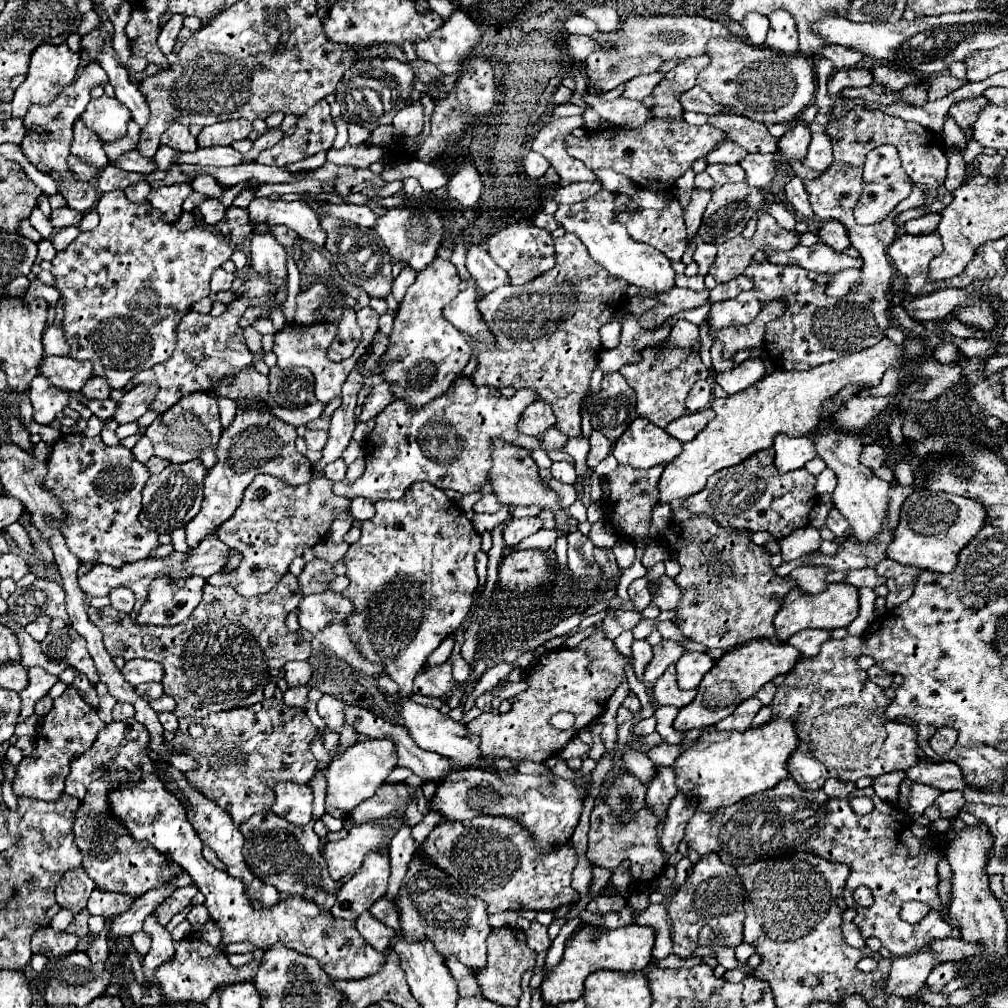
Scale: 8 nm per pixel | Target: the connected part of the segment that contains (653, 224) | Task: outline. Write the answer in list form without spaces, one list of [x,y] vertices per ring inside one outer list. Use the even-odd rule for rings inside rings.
[[[676,200],[668,208],[661,210],[622,212],[622,216],[616,216],[616,220],[628,228],[634,240],[650,244],[668,259],[678,262],[681,261],[688,244],[686,242],[688,232],[682,216],[684,216],[684,210]]]

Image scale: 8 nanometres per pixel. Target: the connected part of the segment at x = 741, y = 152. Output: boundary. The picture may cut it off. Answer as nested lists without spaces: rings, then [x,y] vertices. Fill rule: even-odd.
[[[724,140],[724,144],[720,144],[712,152],[708,152],[704,156],[704,160],[706,160],[706,164],[738,164],[746,154],[748,152],[740,146],[736,146],[732,140]]]

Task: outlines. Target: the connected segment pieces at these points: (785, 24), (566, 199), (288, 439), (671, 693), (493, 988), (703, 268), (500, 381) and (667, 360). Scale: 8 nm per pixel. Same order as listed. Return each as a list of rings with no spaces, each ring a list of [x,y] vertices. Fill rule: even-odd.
[[[786,10],[772,12],[768,16],[770,30],[764,46],[772,48],[780,54],[796,54],[798,52],[798,34],[794,30],[794,18]]]
[[[594,180],[594,182],[574,182],[574,184],[558,188],[556,194],[554,194],[554,200],[558,204],[576,204],[576,202],[592,198],[600,188],[602,188],[602,184],[598,180]]]
[[[238,408],[232,424],[224,428],[218,448],[216,448],[216,458],[218,464],[208,470],[204,478],[204,500],[202,500],[202,510],[190,524],[186,524],[186,542],[190,548],[196,548],[198,542],[212,534],[218,524],[228,520],[234,510],[238,508],[242,500],[242,492],[246,486],[254,480],[258,472],[272,474],[286,484],[304,484],[310,480],[310,460],[302,456],[296,446],[296,428],[292,424],[286,424],[272,416],[268,410],[258,410],[258,408]]]
[[[668,666],[668,670],[654,682],[652,694],[654,694],[656,704],[682,708],[682,706],[686,706],[686,704],[690,704],[694,700],[696,690],[680,690],[678,684],[676,684],[674,666]]]
[[[508,926],[492,928],[490,936],[486,938],[486,944],[488,944],[488,964],[484,968],[474,970],[482,996],[500,1006],[516,1006],[518,998],[522,996],[522,988],[520,988],[522,974],[532,970],[536,956],[534,956],[534,952],[530,952],[530,948],[526,944],[526,936],[518,928],[508,928]]]
[[[700,244],[694,252],[694,262],[698,262],[698,266],[700,266],[698,274],[706,276],[708,266],[714,262],[714,258],[716,258],[716,244]]]
[[[564,234],[554,240],[556,250],[556,266],[542,276],[534,278],[522,286],[500,286],[494,292],[486,294],[478,300],[478,310],[494,336],[494,346],[484,346],[480,340],[470,336],[470,344],[478,358],[478,368],[470,376],[470,380],[478,386],[492,386],[492,388],[506,388],[514,386],[520,388],[534,388],[540,392],[540,398],[550,402],[556,414],[556,426],[566,436],[580,434],[580,406],[586,394],[590,392],[590,376],[598,364],[600,352],[600,328],[612,320],[620,310],[626,308],[626,288],[628,282],[610,276],[600,264],[590,260],[586,246],[574,234]]]
[[[678,320],[670,336],[662,340],[656,346],[640,350],[640,360],[634,364],[624,364],[618,372],[630,382],[630,386],[636,390],[638,402],[636,412],[650,422],[666,428],[674,418],[682,416],[686,412],[686,396],[696,380],[708,378],[708,368],[702,364],[700,354],[692,350],[694,340],[698,338],[698,326],[688,320]]]

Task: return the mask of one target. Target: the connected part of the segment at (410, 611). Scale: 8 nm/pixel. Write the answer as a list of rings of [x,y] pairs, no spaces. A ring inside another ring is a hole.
[[[418,482],[418,484],[412,484],[406,494],[400,498],[400,500],[378,500],[376,504],[376,516],[366,520],[362,524],[362,536],[358,542],[350,544],[346,556],[344,556],[344,562],[346,562],[346,576],[350,578],[350,586],[342,592],[342,596],[350,598],[354,602],[354,612],[350,614],[350,620],[346,622],[348,626],[348,632],[350,632],[350,640],[354,640],[354,644],[358,644],[360,652],[366,654],[368,660],[374,660],[378,664],[382,664],[386,668],[386,676],[390,676],[392,680],[398,682],[398,686],[402,686],[402,692],[406,692],[406,696],[412,694],[412,680],[414,676],[422,670],[426,658],[440,646],[440,642],[456,632],[456,628],[462,624],[462,620],[466,618],[466,614],[470,612],[472,608],[472,594],[478,586],[478,576],[476,576],[476,552],[480,550],[480,536],[474,532],[472,528],[472,522],[466,518],[464,510],[454,502],[450,500],[442,490],[438,490],[436,486],[428,484],[428,482]]]

